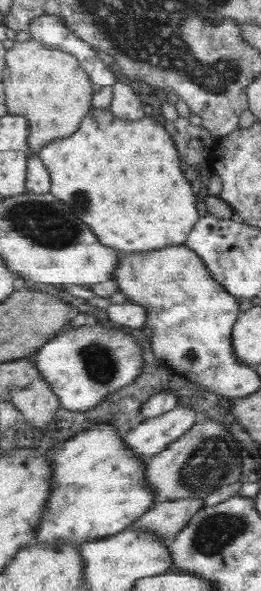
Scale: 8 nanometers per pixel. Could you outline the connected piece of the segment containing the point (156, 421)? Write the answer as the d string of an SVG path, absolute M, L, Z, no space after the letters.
M179 405L159 417L138 419L135 427L125 435L126 444L146 461L185 436L199 420L200 415L194 407Z

